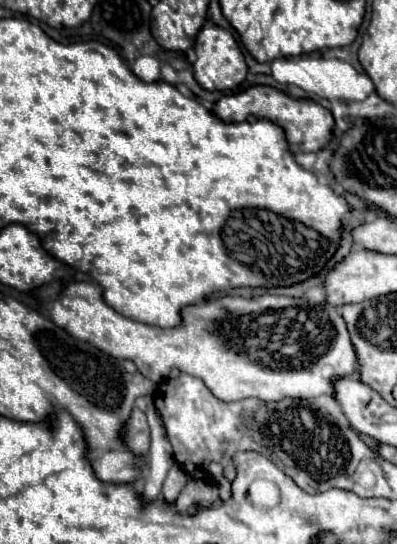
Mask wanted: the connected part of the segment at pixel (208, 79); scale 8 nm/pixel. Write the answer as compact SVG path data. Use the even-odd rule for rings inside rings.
M205 24L197 38L195 38L195 52L197 52L197 62L193 64L195 80L205 88L205 90L233 90L237 88L245 76L247 76L247 64L241 54L241 48L233 34L229 30L223 30L213 24Z

